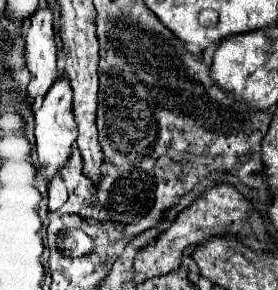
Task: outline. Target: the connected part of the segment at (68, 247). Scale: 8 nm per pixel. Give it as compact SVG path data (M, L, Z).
M66 230L60 234L60 240L58 240L58 246L60 246L62 254L66 254L66 256L86 254L94 248L92 244L94 244L92 238L88 234L84 234L82 230Z

